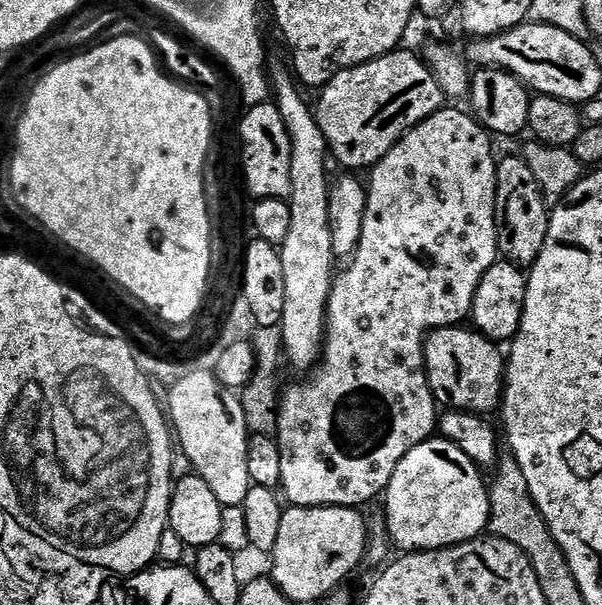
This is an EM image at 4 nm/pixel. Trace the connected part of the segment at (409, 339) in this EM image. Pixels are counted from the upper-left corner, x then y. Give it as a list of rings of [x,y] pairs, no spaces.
[[[445,107],[438,110],[434,115],[430,115],[422,123],[418,123],[408,132],[402,140],[386,154],[378,164],[372,166],[370,176],[367,178],[366,188],[368,191],[368,202],[366,203],[366,215],[362,219],[362,239],[358,239],[358,247],[356,254],[347,262],[348,265],[344,270],[339,270],[338,276],[333,280],[332,290],[328,296],[328,324],[326,326],[326,336],[324,338],[324,348],[322,356],[318,364],[307,374],[305,381],[300,381],[297,385],[292,385],[283,390],[280,394],[280,414],[278,415],[278,427],[276,428],[276,442],[282,451],[282,483],[280,489],[283,496],[286,498],[289,506],[301,505],[302,507],[326,507],[327,505],[337,505],[338,507],[364,507],[367,501],[372,501],[381,496],[384,490],[387,489],[390,479],[394,475],[394,471],[398,471],[398,463],[402,463],[402,459],[406,459],[406,451],[410,451],[414,447],[418,447],[418,443],[427,441],[433,436],[438,429],[438,402],[435,395],[432,394],[432,388],[428,382],[428,373],[424,369],[424,340],[428,338],[429,333],[433,329],[451,329],[459,326],[461,323],[469,320],[472,312],[472,304],[474,303],[474,295],[478,291],[478,283],[482,283],[482,275],[486,275],[486,271],[491,265],[496,264],[498,260],[498,250],[496,247],[496,163],[498,160],[497,154],[492,154],[492,141],[487,129],[472,116],[471,112],[460,109],[451,109]]]

